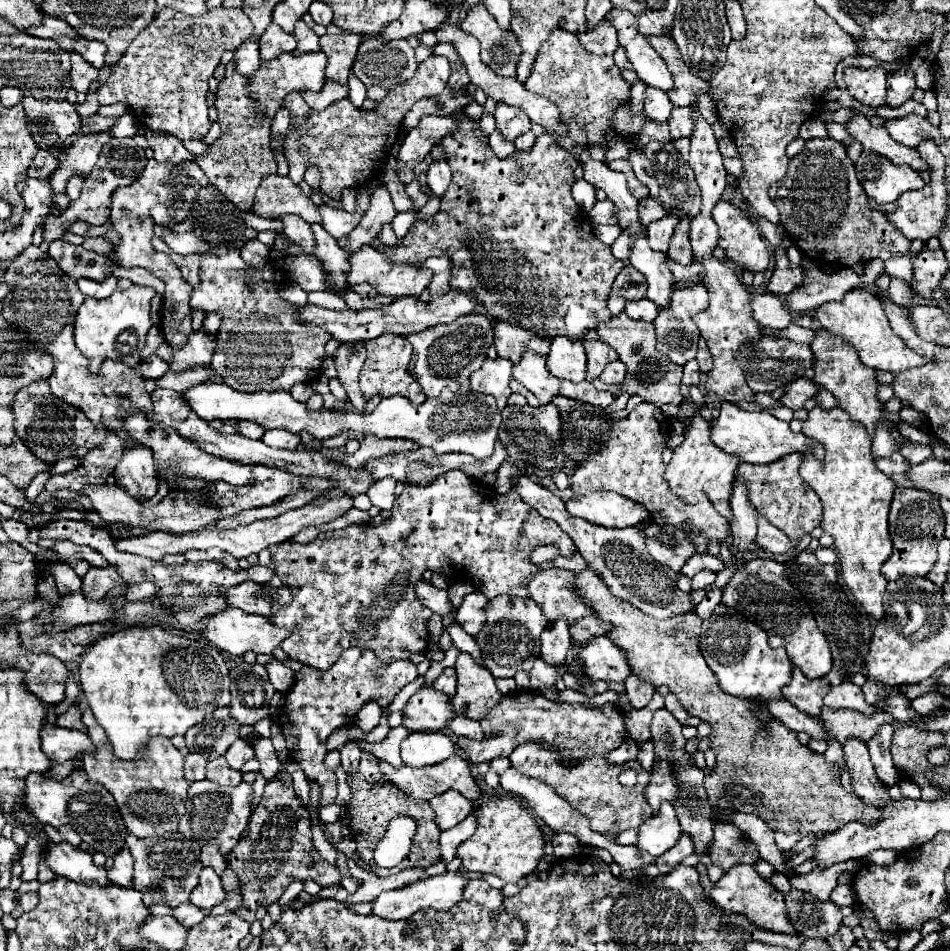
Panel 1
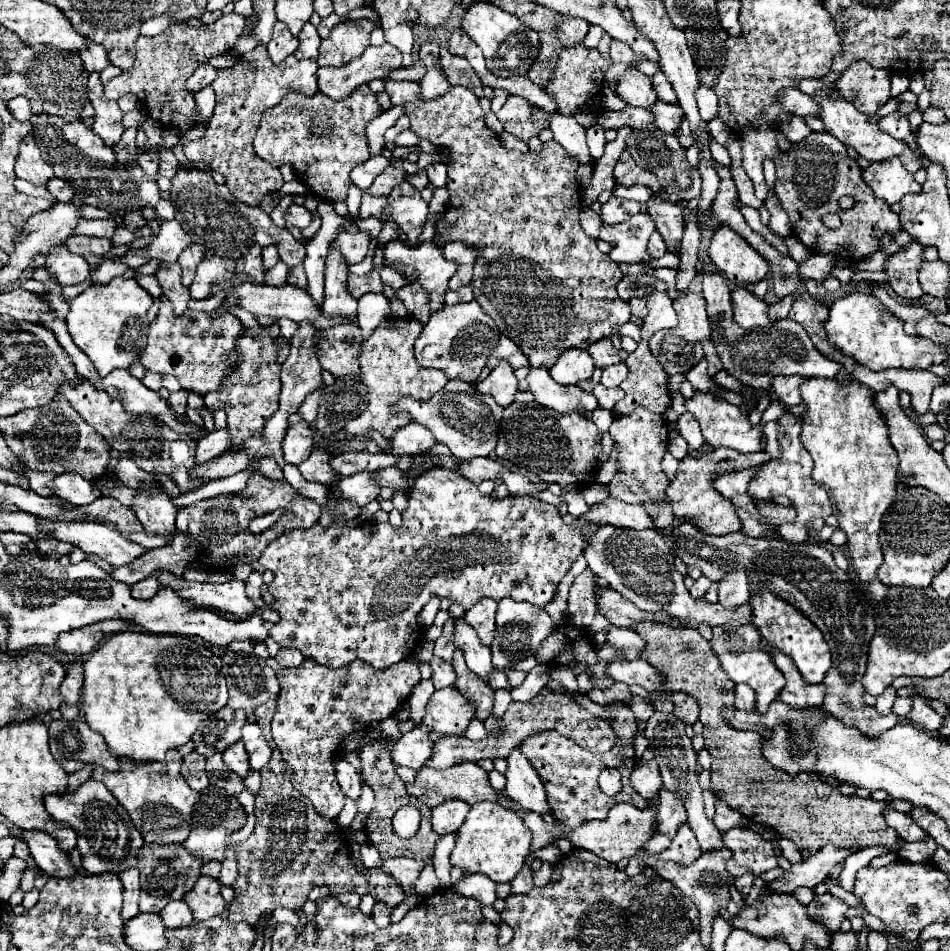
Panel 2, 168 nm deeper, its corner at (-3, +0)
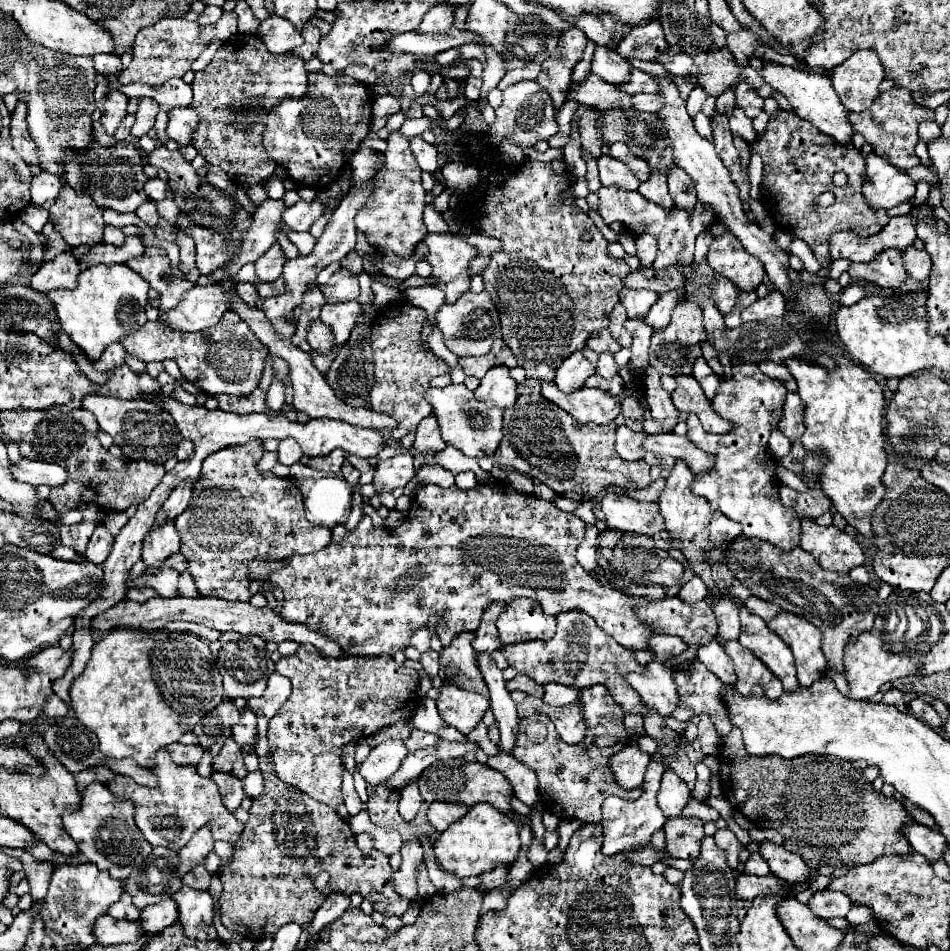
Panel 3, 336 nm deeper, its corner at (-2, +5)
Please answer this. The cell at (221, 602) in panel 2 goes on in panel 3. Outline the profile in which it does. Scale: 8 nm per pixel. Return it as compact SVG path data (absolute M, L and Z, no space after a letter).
M163 567L163 569L159 569L153 575L143 573L137 579L127 577L125 585L127 585L127 589L131 589L131 587L135 587L135 589L151 587L161 597L177 597L179 595L179 591L177 591L177 579L179 579L179 571L175 571L171 567Z

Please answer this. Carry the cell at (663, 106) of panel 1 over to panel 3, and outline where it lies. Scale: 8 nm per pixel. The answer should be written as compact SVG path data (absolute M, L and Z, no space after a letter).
M599 45L595 47L591 67L595 75L599 75L603 81L611 85L619 85L621 81L627 81L631 73L631 65L627 63L625 57L617 55L615 51L607 47L599 47Z

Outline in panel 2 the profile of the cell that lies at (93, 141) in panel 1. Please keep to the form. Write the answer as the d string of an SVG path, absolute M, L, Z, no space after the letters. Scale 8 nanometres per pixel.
M90 74L88 76L88 98L96 110L92 132L100 134L100 138L106 146L114 146L124 132L122 110L118 108L116 102L106 100L102 90L104 90L104 86L100 82L100 74Z

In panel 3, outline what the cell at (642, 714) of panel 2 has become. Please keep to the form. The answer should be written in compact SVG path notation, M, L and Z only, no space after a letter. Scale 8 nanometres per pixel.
M625 715L625 729L629 739L639 739L645 731L643 731L643 717L641 715Z

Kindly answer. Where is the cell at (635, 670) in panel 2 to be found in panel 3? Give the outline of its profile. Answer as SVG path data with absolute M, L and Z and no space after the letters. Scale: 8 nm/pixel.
M659 661L649 663L645 673L629 673L627 681L641 695L643 703L649 709L655 709L661 717L673 715L679 705L679 695L673 685L673 671L665 669Z

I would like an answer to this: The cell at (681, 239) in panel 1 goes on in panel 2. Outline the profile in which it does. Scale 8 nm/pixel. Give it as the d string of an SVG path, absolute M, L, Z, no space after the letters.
M656 194L650 200L648 212L652 214L652 218L656 220L656 228L662 234L664 242L668 246L672 246L674 250L680 250L682 246L682 236L684 236L684 216L682 216L682 208L680 204L670 204L664 202L660 198L660 194Z

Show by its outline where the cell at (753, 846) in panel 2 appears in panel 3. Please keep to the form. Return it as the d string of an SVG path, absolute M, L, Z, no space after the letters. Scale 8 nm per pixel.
M761 843L761 857L769 863L771 873L785 879L791 885L809 883L811 869L805 867L803 871L803 859L797 853L789 853L781 845L775 843Z

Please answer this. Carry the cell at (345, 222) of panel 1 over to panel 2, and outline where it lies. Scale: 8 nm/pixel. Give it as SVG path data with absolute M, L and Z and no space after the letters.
M292 204L290 210L286 212L286 226L296 226L296 228L308 228L314 220L314 212L310 212L306 206Z

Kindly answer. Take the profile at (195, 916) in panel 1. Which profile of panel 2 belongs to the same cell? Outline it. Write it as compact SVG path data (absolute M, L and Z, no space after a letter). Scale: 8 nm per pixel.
M182 900L180 902L170 902L160 914L162 914L168 928L182 928L182 926L188 926L194 920L188 904L182 902Z

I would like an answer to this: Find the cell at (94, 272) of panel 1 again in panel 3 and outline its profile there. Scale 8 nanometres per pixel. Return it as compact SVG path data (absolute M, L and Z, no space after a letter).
M65 251L57 255L53 261L43 263L39 271L31 277L31 287L37 291L53 291L53 289L75 289L79 275L77 259Z

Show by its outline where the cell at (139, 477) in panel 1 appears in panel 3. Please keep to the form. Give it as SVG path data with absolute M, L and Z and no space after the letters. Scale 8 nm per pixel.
M167 521L163 527L151 531L149 537L145 537L141 561L147 567L157 569L165 559L169 559L175 553L179 553L179 537L173 523Z

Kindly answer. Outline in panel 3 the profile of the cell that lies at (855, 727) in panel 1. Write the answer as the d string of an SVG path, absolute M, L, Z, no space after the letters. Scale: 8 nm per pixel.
M693 659L685 669L677 669L673 681L681 697L677 713L673 713L675 719L689 721L693 715L705 713L723 737L729 735L732 724L725 717L725 705L721 705L721 691L725 685L707 671L699 659Z

